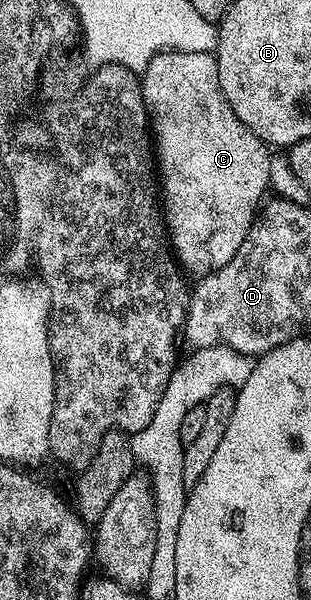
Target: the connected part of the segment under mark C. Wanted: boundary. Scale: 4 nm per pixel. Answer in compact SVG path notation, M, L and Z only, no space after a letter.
M160 52L151 58L140 81L151 121L151 136L155 141L159 196L163 201L163 219L172 251L178 265L190 277L209 276L235 258L235 250L243 246L247 230L251 230L253 221L257 219L261 195L269 188L270 149L265 141L247 130L239 118L235 118L231 102L223 98L223 90L219 86L219 66L214 53Z

